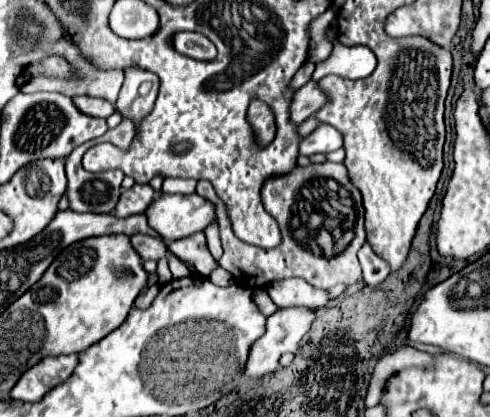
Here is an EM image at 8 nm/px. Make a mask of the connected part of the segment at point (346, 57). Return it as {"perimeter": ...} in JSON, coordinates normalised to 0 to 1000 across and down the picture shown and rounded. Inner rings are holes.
{"perimeter":[[[688,96],[680,106],[680,129],[663,149],[647,153],[639,173],[639,192],[655,192],[667,177],[696,177],[700,187],[749,187],[765,168],[765,129],[749,110],[696,110]],[[696,158],[696,173],[692,163]]]}

